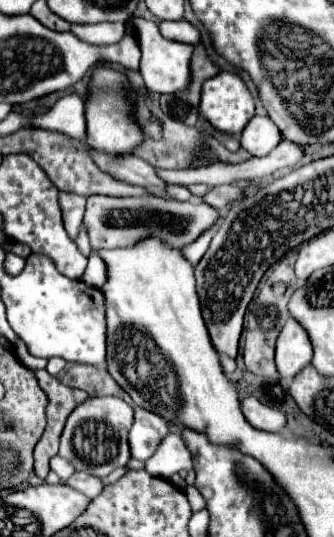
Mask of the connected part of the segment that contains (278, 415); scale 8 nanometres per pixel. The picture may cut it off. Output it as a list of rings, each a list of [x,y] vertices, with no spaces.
[[[255,397],[243,399],[241,407],[243,407],[243,415],[247,417],[247,421],[251,425],[255,425],[257,429],[271,431],[271,433],[279,433],[285,427],[285,423],[287,423],[285,413],[281,413],[279,409],[273,409],[273,407],[263,405]]]

